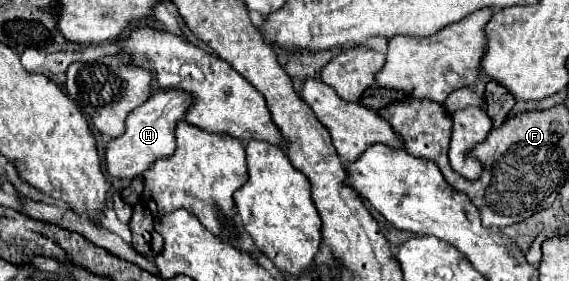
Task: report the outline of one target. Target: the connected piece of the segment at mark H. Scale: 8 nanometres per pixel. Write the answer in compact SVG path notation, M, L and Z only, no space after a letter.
M162 90L152 92L150 98L132 110L126 118L126 132L118 138L112 138L106 144L106 168L114 178L136 178L140 176L156 158L170 156L176 148L174 128L176 122L184 118L184 112L190 108L192 98L182 90Z

